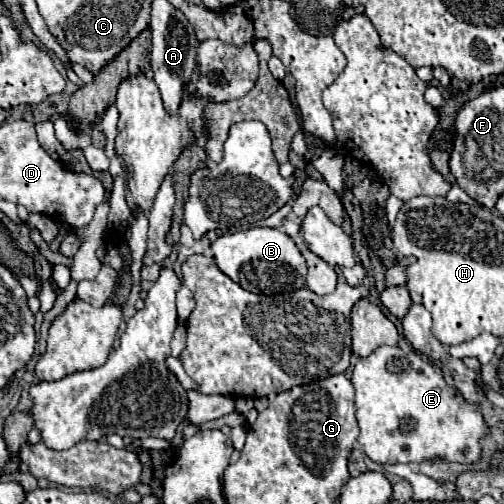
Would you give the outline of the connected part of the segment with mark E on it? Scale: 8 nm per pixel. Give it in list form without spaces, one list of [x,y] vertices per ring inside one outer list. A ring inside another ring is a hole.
[[[381,347],[365,359],[359,359],[353,367],[355,385],[355,417],[359,423],[359,443],[369,459],[375,463],[423,463],[423,461],[453,461],[453,463],[477,463],[483,455],[483,441],[489,435],[489,427],[475,403],[461,397],[457,389],[445,383],[443,375],[433,363],[417,351],[405,353],[401,347]]]

